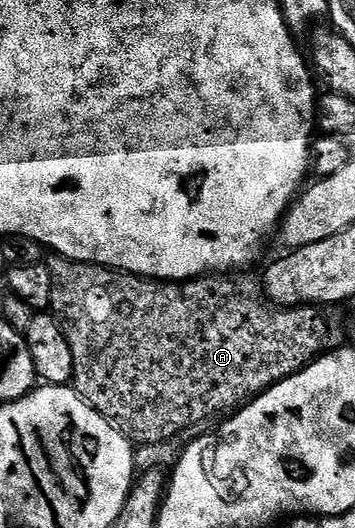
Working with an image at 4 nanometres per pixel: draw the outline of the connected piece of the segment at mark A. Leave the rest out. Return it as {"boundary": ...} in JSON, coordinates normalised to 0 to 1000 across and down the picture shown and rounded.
{"boundary":[[[149,481],[141,491],[132,502],[144,515],[144,593],[177,621],[177,636],[189,636],[189,652],[200,652],[206,684],[200,729],[256,775],[285,782],[341,824],[377,841],[400,837],[408,845],[442,845],[451,837],[465,837],[473,830],[487,830],[496,822],[561,805],[575,792],[589,792],[620,777],[654,778],[676,771],[682,763],[732,746],[735,741],[856,701],[921,655],[927,621],[918,597],[896,581],[772,580],[749,564],[738,536],[727,528],[721,534],[718,528],[699,527],[690,521],[699,517],[690,515],[670,517],[668,528],[623,515],[600,515],[586,523],[535,527],[518,534],[468,534],[448,527],[403,527],[394,519],[355,519],[349,511],[321,511],[301,504],[268,504],[256,496],[214,496],[172,481]]]}

